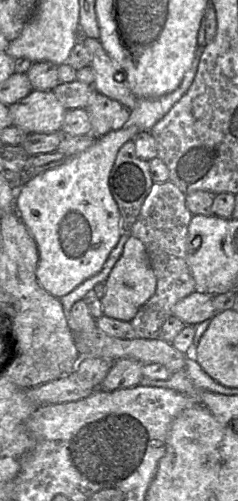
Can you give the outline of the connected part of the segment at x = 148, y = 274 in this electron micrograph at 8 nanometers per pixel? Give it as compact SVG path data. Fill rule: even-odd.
M130 236L105 282L106 293L101 299L103 314L114 319L131 321L139 309L153 296L156 284L157 279L145 245L138 238Z

